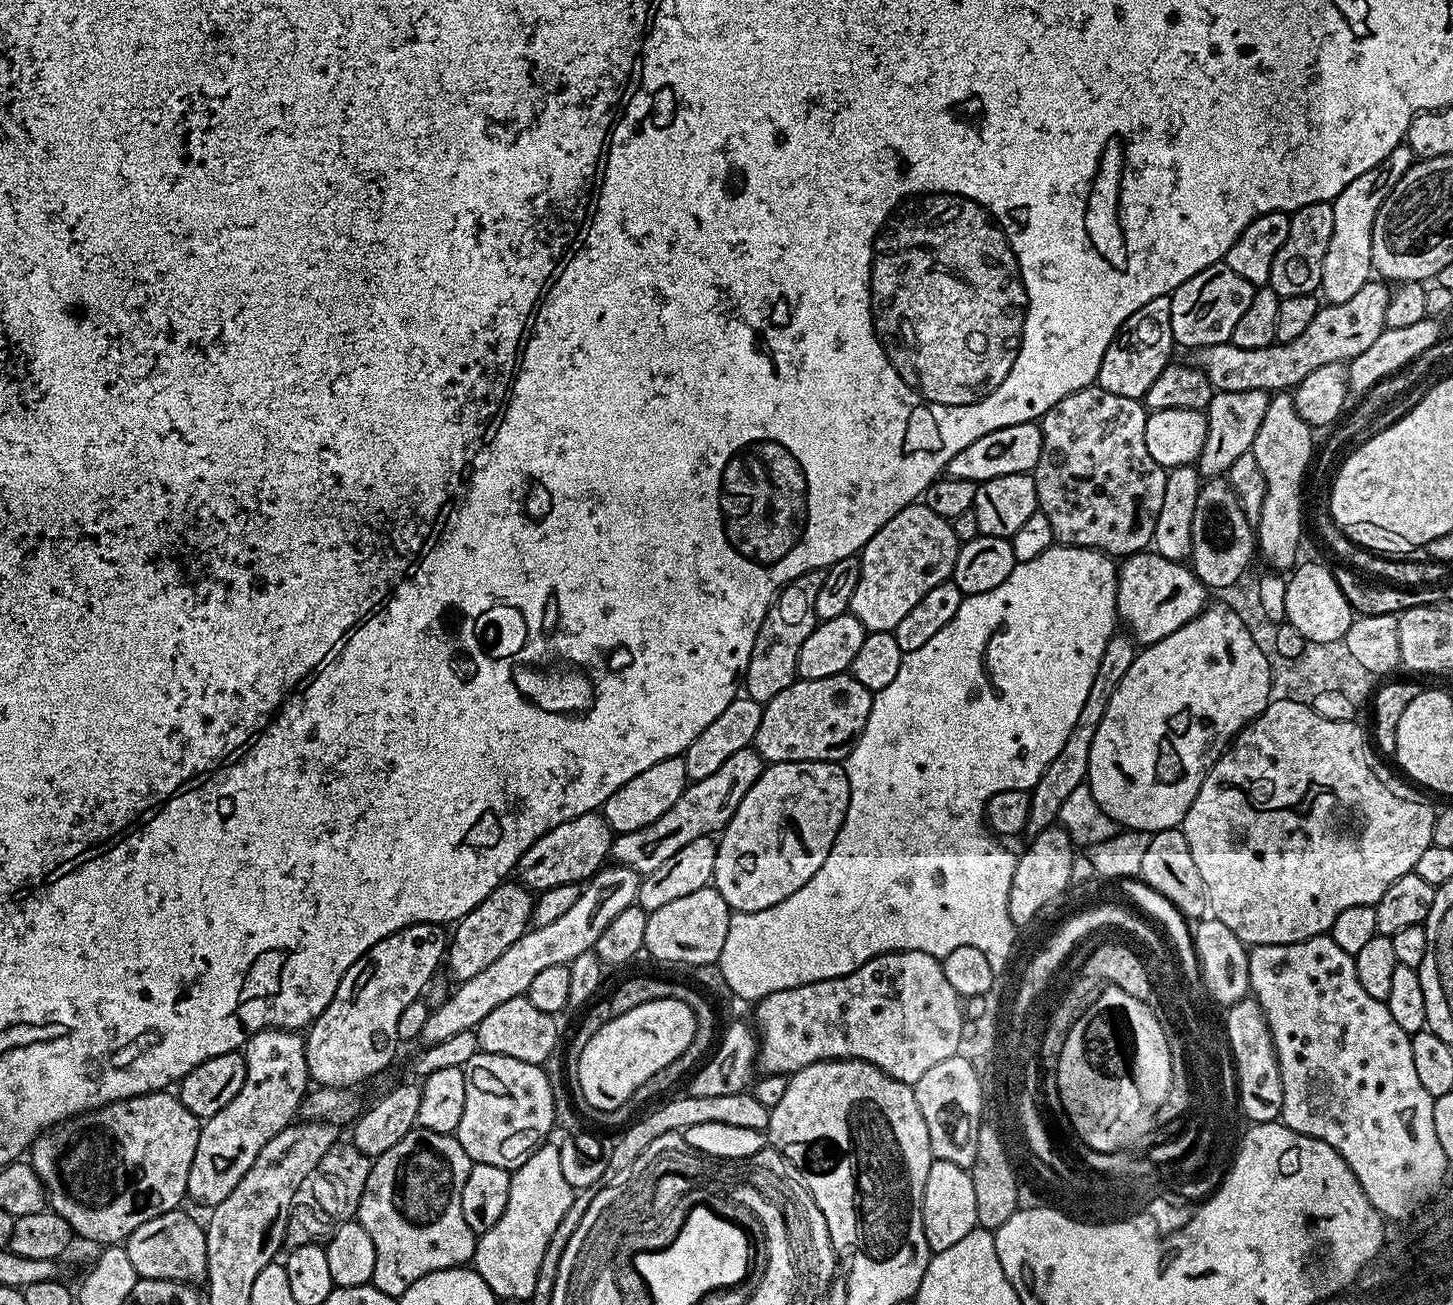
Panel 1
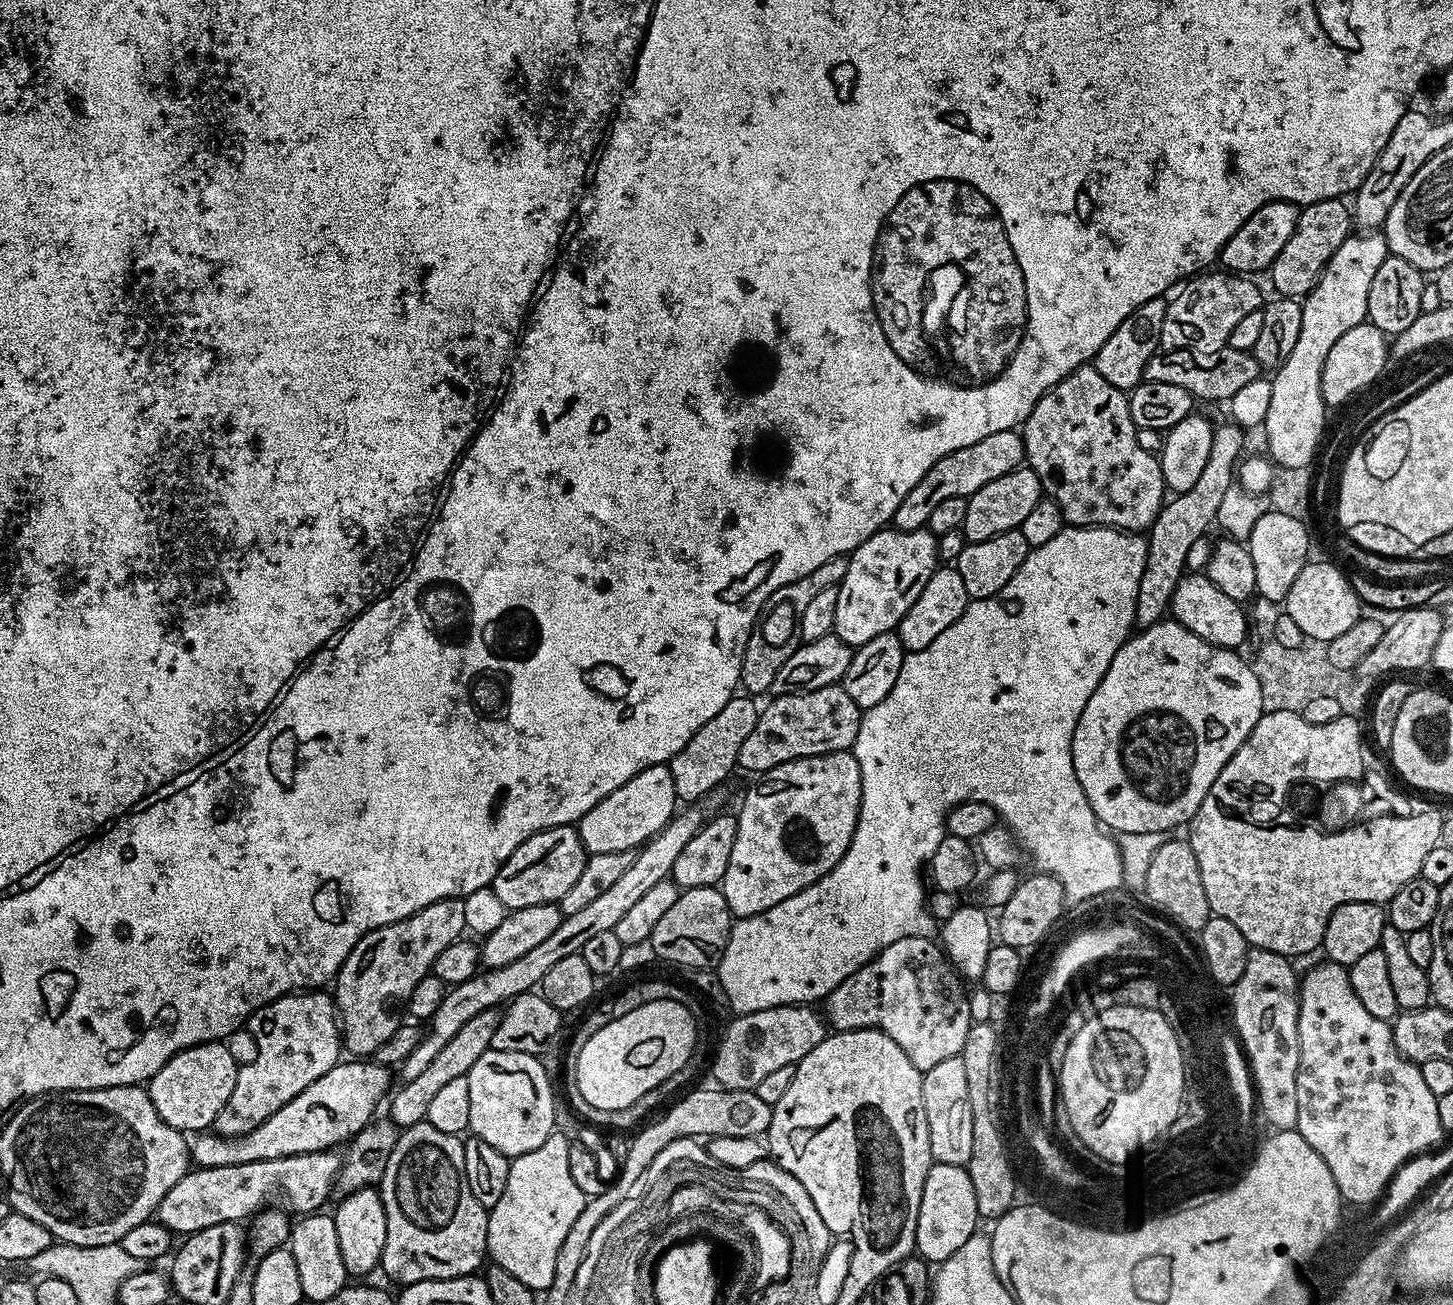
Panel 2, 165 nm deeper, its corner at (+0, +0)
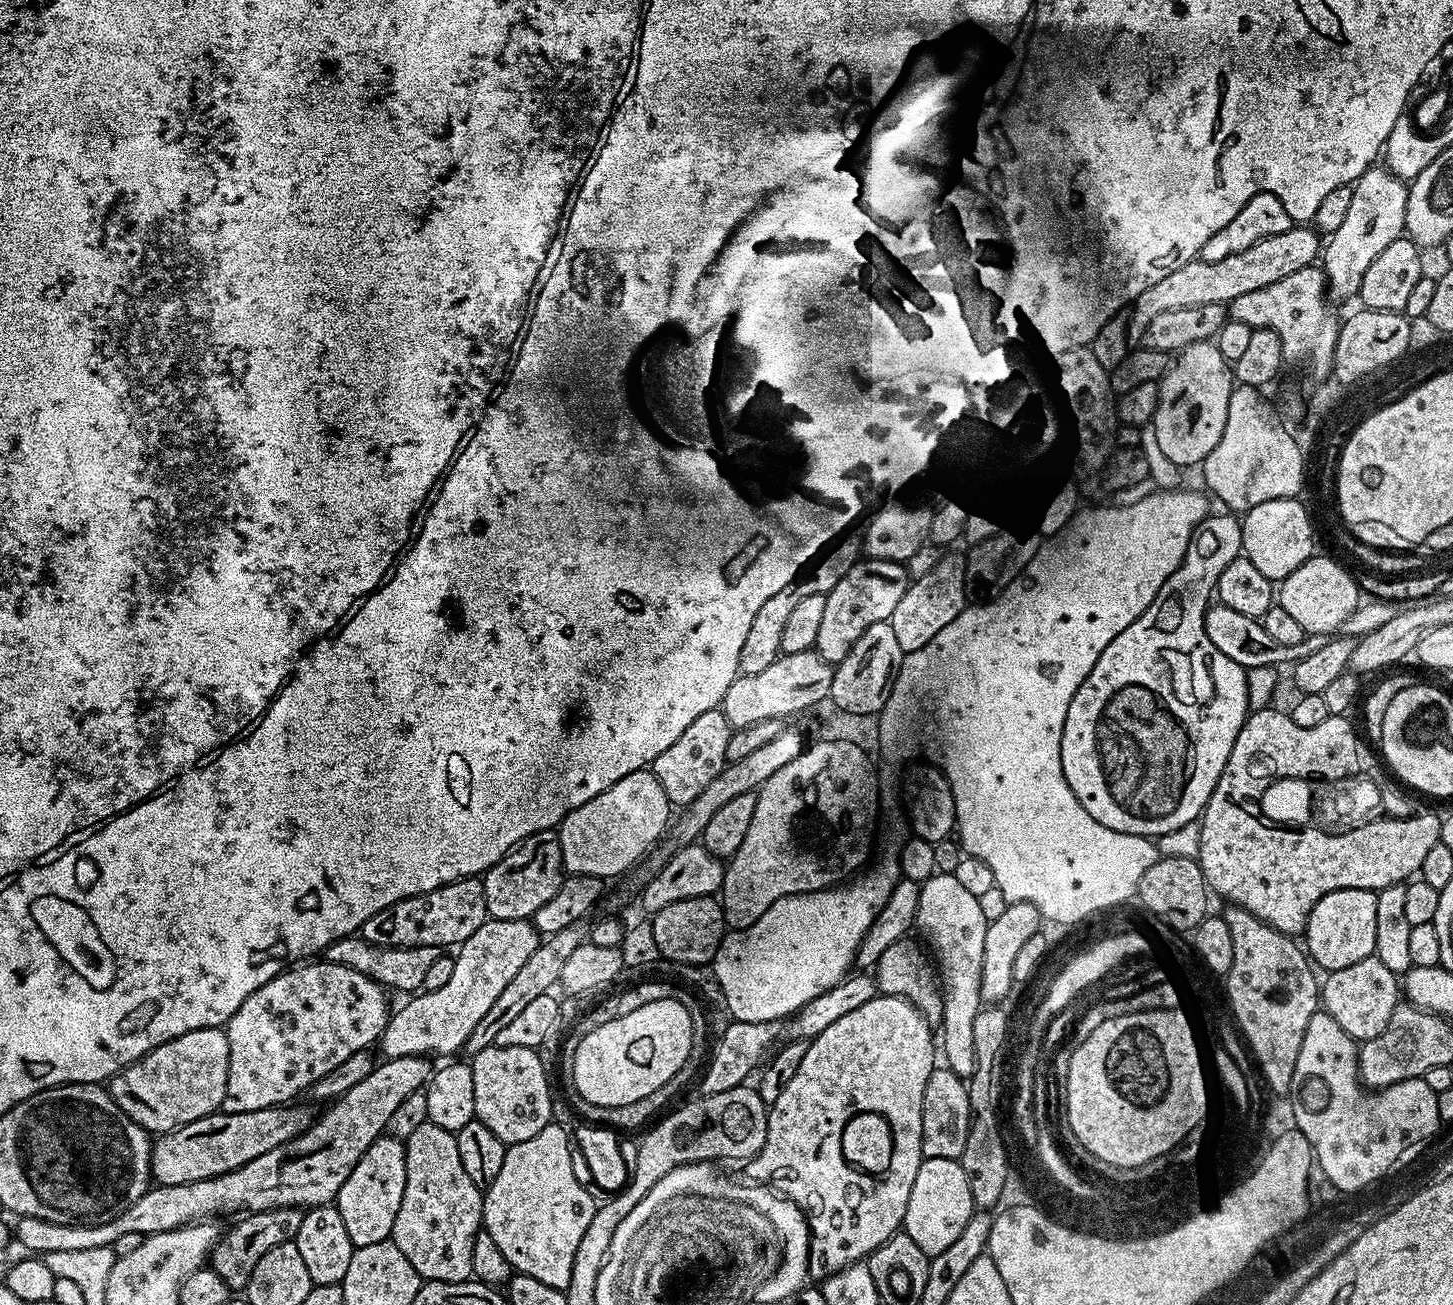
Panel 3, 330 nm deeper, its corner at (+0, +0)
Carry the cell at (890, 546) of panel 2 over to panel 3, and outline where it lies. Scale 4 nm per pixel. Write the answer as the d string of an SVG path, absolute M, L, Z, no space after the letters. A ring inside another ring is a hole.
M861 559L848 574L826 595L826 611L818 626L815 651L833 666L842 663L846 654L870 630L870 626L891 621L902 594L906 594L910 583L908 569L899 560Z

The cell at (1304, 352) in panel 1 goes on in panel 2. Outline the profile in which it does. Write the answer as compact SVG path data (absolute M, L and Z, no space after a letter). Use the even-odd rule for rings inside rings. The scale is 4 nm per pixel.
M1227 346L1203 352L1202 350L1157 350L1146 362L1144 380L1166 382L1169 386L1182 386L1197 401L1223 400L1228 402L1242 386L1262 376L1262 367L1251 351L1232 349Z

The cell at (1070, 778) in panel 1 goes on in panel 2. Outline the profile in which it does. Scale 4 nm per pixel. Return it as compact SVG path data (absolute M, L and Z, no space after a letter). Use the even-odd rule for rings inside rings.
M1235 422L1215 425L1210 442L1210 458L1206 458L1206 467L1201 476L1195 480L1190 490L1173 495L1160 509L1158 518L1147 529L1148 553L1146 566L1142 570L1142 582L1138 582L1138 598L1136 599L1135 627L1143 630L1159 624L1165 619L1172 603L1172 595L1178 582L1186 575L1187 554L1190 546L1198 539L1209 535L1208 527L1216 524L1218 506L1226 490L1234 482L1237 475L1240 451L1244 448L1245 429Z

